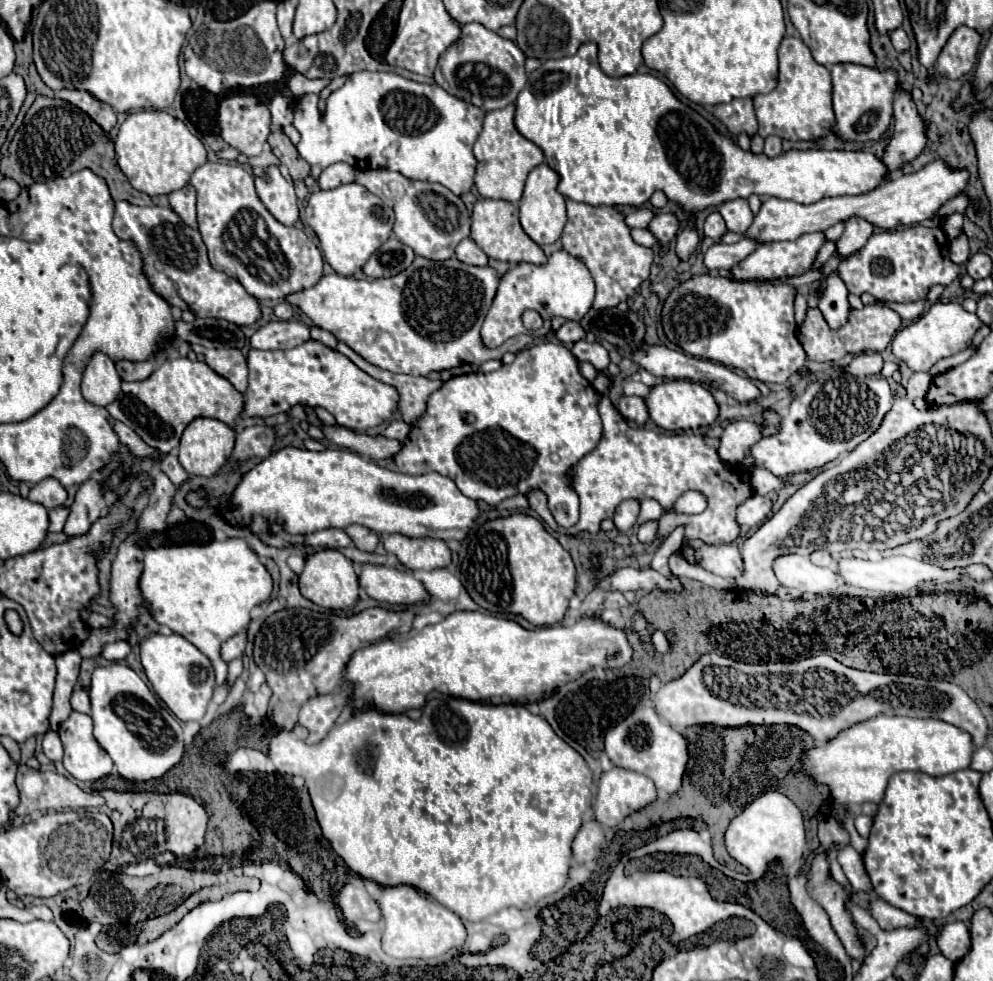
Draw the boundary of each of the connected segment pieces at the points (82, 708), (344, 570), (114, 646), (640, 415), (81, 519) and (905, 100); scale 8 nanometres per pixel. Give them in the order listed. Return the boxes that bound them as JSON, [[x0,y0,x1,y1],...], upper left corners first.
[[70,688,90,714],[298,548,358,610],[102,640,130,662],[618,396,648,426],[64,478,106,536],[880,90,928,176]]

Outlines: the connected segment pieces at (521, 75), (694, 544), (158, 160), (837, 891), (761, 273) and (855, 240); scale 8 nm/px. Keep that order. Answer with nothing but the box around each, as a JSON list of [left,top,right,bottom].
[[434,24,526,112],[682,540,742,578],[114,110,206,198],[808,852,866,960],[730,232,826,280],[838,218,874,256]]

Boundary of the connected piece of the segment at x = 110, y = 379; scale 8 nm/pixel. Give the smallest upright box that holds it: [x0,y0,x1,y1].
[82,352,120,406]

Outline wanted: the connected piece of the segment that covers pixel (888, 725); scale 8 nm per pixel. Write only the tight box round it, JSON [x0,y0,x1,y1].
[804,716,974,806]

